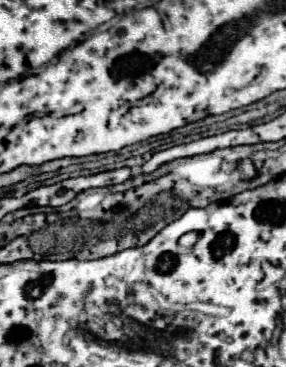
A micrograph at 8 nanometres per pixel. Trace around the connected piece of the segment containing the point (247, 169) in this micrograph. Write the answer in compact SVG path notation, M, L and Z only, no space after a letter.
M242 158L236 168L240 170L240 180L252 180L258 176L258 170L256 170L252 158Z

